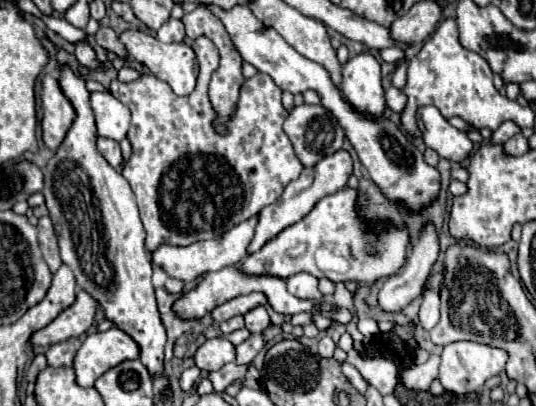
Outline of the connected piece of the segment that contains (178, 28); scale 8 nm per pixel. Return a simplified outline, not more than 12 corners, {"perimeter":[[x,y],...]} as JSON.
{"perimeter":[[169,18],[159,30],[157,40],[181,42],[185,26],[181,20]]}

